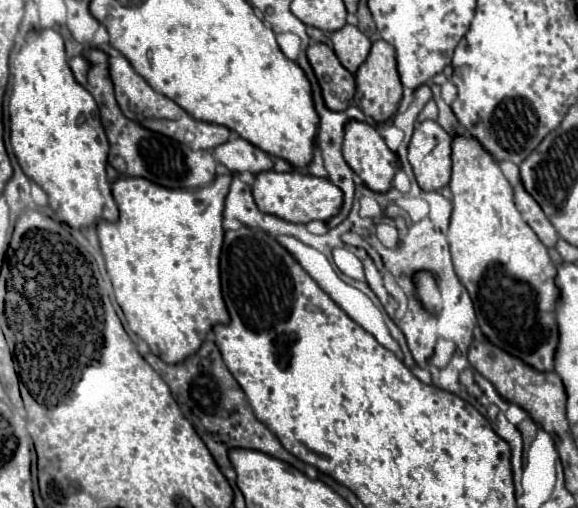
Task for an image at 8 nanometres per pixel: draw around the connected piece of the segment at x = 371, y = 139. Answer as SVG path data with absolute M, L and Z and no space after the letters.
M350 122L350 126L346 126L346 138L344 138L344 158L348 162L348 166L362 178L362 182L374 190L374 192L388 192L392 188L392 178L394 174L400 170L400 160L396 156L396 152L392 152L384 138L380 136L380 132L366 124L366 122Z

